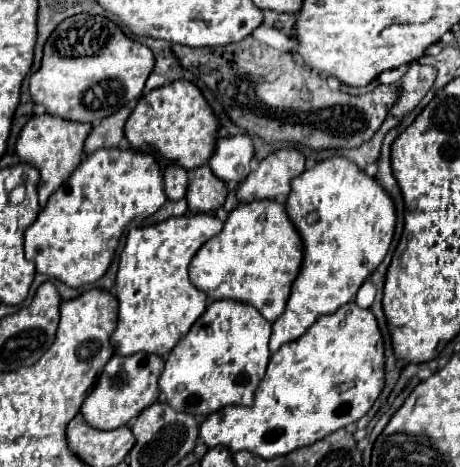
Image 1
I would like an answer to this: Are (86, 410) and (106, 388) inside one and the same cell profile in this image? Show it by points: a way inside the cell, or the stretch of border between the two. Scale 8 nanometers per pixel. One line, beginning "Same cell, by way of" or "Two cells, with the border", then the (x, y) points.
Same cell, by way of (97, 400)

